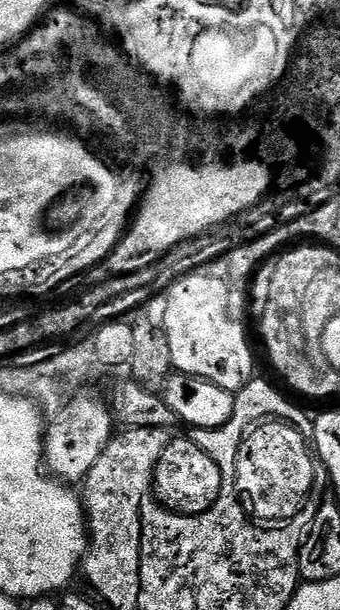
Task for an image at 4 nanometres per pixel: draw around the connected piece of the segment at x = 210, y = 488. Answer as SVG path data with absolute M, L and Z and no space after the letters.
M173 436L157 460L153 473L155 500L171 513L198 517L207 513L222 497L223 473L203 444Z

